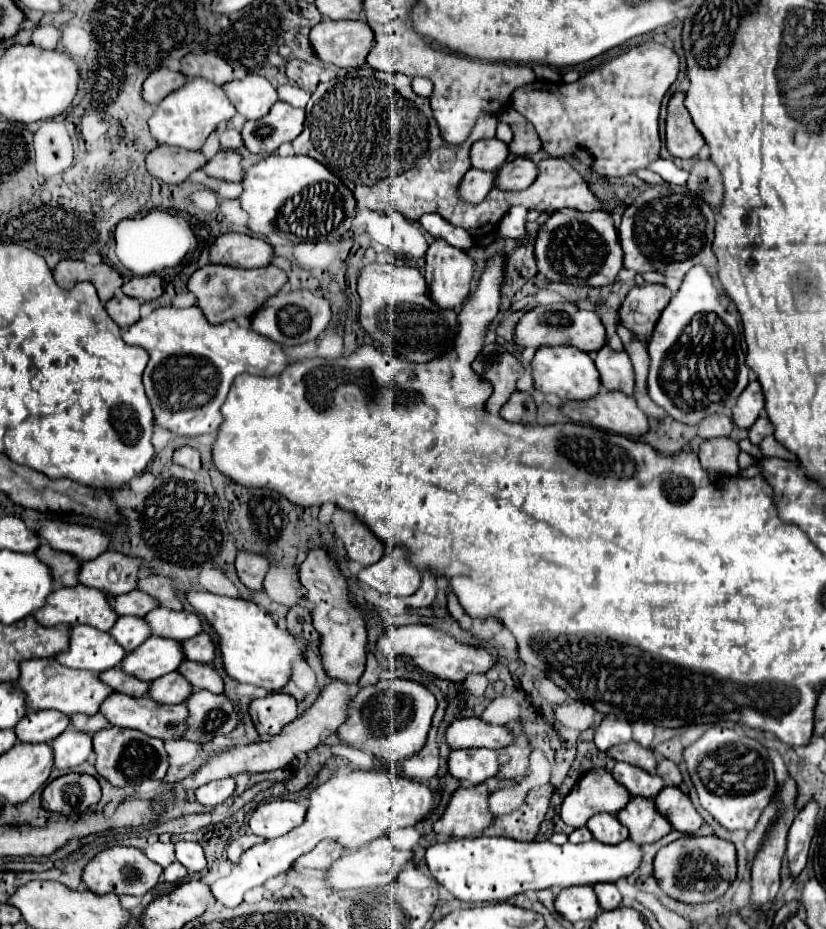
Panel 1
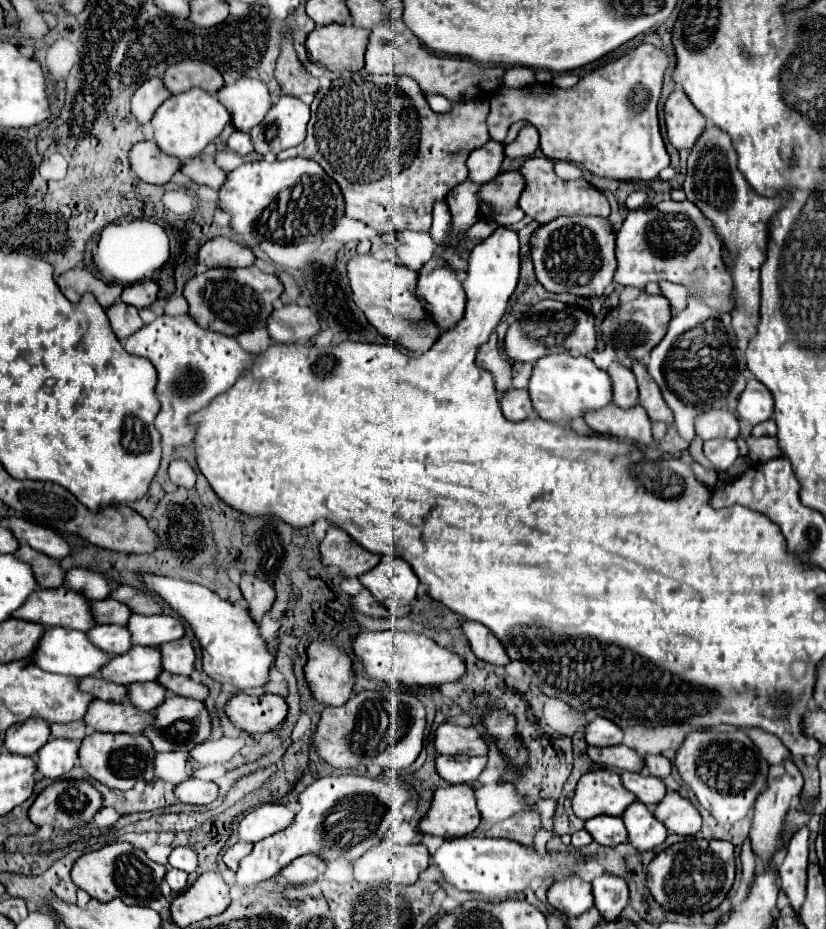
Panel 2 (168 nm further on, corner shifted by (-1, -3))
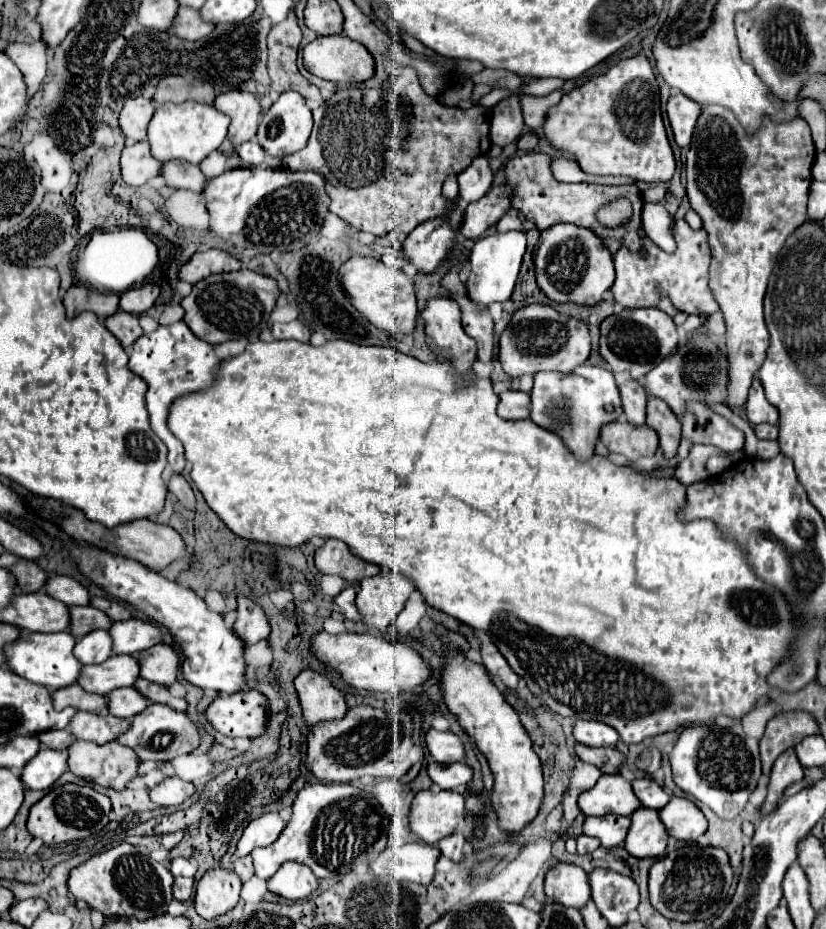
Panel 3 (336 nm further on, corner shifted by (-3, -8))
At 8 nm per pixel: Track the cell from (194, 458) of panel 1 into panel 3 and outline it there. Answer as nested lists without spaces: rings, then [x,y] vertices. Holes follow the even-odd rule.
[[[173,475],[167,487],[169,487],[169,493],[173,493],[185,509],[195,511],[195,495],[193,495],[193,489],[183,475]]]

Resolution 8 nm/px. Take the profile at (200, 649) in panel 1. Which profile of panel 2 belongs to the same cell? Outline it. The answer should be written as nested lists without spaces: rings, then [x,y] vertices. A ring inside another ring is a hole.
[[[187,636],[171,644],[163,644],[159,646],[159,650],[163,652],[163,670],[169,670],[173,674],[183,674],[183,676],[189,676],[195,670],[197,656]]]

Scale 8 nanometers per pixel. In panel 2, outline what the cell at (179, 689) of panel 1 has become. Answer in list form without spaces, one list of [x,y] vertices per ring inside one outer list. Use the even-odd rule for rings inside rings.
[[[151,680],[151,682],[143,682],[143,684],[131,684],[127,700],[131,700],[137,708],[153,712],[157,706],[163,704],[163,700],[167,696],[169,696],[167,688],[161,686],[157,680]]]

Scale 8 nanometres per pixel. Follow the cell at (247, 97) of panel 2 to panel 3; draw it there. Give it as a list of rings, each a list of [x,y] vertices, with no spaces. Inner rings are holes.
[[[227,91],[215,97],[215,107],[231,117],[227,139],[239,147],[257,133],[257,123],[261,115],[259,97],[243,91]]]

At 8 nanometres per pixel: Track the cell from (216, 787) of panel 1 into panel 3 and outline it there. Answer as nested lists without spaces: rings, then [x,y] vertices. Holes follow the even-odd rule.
[[[167,777],[149,791],[149,797],[157,805],[181,805],[195,793],[193,783],[179,777]]]

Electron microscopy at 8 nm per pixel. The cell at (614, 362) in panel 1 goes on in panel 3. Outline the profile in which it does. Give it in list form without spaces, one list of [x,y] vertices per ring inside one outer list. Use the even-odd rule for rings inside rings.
[[[627,381],[619,387],[623,399],[623,413],[631,425],[645,425],[645,407],[647,407],[647,393],[637,381]]]

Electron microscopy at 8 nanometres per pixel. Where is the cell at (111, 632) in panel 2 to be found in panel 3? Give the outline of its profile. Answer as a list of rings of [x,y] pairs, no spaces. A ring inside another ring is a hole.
[[[95,629],[93,633],[87,633],[81,637],[75,647],[73,655],[83,663],[83,665],[93,665],[93,663],[103,663],[113,655],[111,651],[111,637],[105,629]]]

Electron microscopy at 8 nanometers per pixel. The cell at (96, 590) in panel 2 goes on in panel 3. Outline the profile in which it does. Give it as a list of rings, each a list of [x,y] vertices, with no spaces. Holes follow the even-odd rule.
[[[53,575],[47,579],[45,583],[45,593],[49,597],[55,597],[57,601],[65,603],[67,607],[71,605],[89,605],[89,593],[87,589],[71,579],[71,577],[65,577],[65,575]]]

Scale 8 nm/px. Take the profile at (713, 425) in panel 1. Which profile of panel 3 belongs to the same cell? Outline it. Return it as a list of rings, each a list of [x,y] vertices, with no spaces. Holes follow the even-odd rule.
[[[687,401],[679,419],[683,423],[683,437],[691,443],[715,445],[725,453],[739,451],[745,445],[743,431],[733,427],[725,417],[713,413],[705,403]]]

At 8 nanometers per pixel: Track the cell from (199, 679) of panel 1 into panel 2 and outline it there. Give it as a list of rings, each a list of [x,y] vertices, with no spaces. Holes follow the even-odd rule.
[[[163,672],[159,674],[159,682],[177,696],[187,696],[187,698],[197,698],[197,700],[207,700],[209,696],[209,688],[201,682],[195,682],[189,676],[175,676],[171,672]]]

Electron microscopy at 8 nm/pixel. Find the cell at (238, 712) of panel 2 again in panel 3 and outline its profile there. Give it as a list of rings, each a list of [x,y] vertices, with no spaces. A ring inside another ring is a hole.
[[[255,689],[219,695],[205,711],[209,723],[225,737],[259,737],[269,723],[267,697]]]

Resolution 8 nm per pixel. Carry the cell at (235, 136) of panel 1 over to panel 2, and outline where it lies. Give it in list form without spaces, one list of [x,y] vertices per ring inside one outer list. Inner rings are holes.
[[[235,130],[235,132],[229,136],[229,140],[227,140],[227,148],[233,150],[233,152],[237,152],[237,154],[241,154],[241,156],[245,156],[245,154],[253,152],[253,142],[251,142],[251,138],[249,138],[247,132]]]

